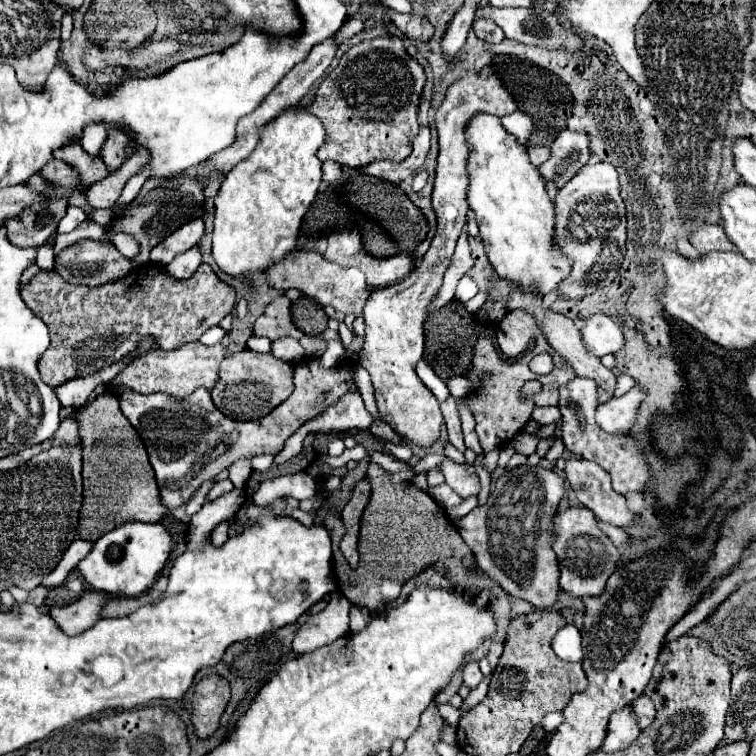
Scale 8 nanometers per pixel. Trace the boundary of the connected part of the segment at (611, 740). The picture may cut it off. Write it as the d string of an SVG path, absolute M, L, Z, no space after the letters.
M629 704L623 710L617 710L615 714L611 714L609 732L607 732L607 738L605 738L601 750L603 752L623 750L639 736L639 732L641 732L641 728L639 728L637 718L635 718L631 704Z

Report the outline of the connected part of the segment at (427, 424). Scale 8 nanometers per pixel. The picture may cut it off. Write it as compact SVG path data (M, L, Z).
M471 72L447 88L445 100L435 114L435 126L439 132L439 158L433 186L433 208L437 212L439 222L437 234L431 242L429 252L413 268L413 272L399 284L393 284L391 288L375 290L369 296L363 310L367 330L365 330L365 346L359 352L359 364L373 378L375 400L383 420L393 430L397 430L403 436L403 440L419 448L431 448L431 444L439 438L439 430L443 424L439 402L433 396L433 392L421 382L421 378L415 372L415 366L423 358L423 342L425 342L423 324L427 318L429 304L433 302L443 284L443 274L451 264L457 238L467 222L469 206L465 192L469 184L467 174L469 144L465 140L465 126L479 112L501 118L515 110L517 104L513 94L503 86L503 82L495 74L481 76L479 72Z

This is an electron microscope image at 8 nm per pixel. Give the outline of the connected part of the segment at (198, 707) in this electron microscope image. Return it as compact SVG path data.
M209 674L199 680L199 684L195 686L195 694L193 694L191 722L193 722L195 734L201 740L217 732L221 714L225 712L229 698L231 698L231 688L223 676Z

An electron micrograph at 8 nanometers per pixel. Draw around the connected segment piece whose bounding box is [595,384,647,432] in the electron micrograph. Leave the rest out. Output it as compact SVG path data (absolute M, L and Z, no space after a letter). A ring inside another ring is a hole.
M633 386L621 398L611 398L609 402L597 408L597 424L605 432L631 432L633 424L637 422L637 410L645 400L647 392L643 386Z

